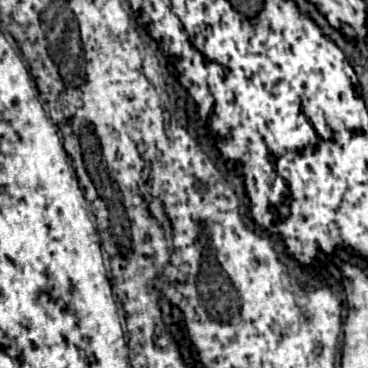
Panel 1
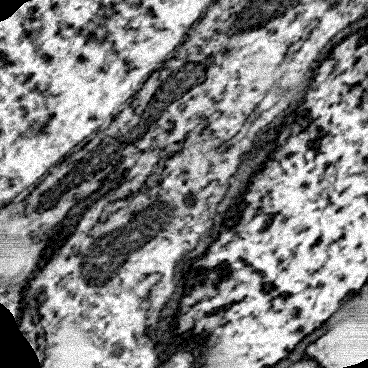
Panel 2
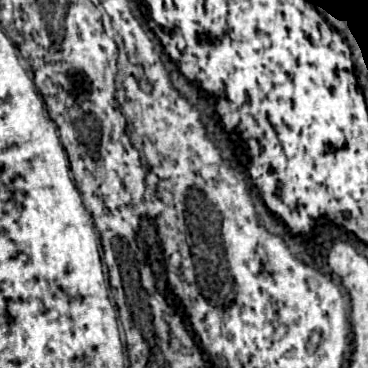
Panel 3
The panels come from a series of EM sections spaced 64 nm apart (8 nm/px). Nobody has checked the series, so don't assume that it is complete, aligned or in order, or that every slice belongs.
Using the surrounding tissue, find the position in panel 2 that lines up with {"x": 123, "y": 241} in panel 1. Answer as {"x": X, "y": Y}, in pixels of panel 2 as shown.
{"x": 106, "y": 153}

